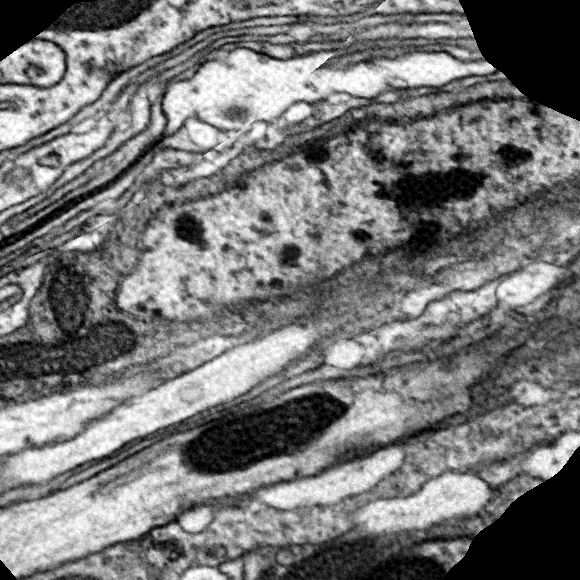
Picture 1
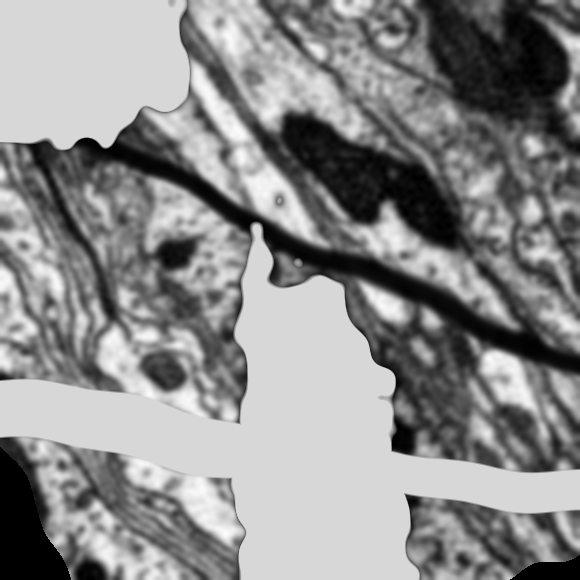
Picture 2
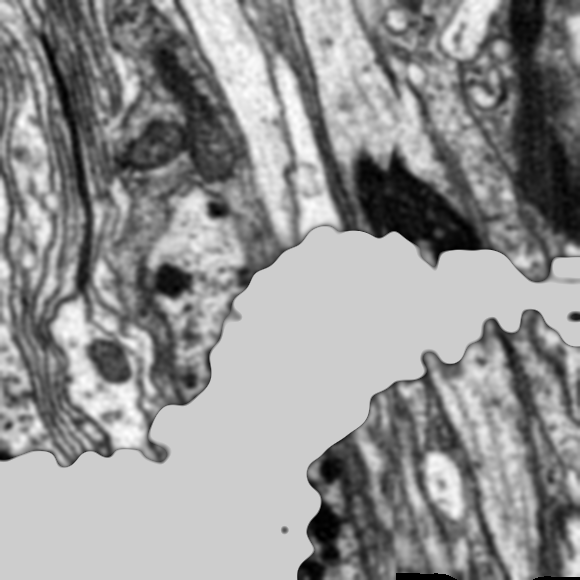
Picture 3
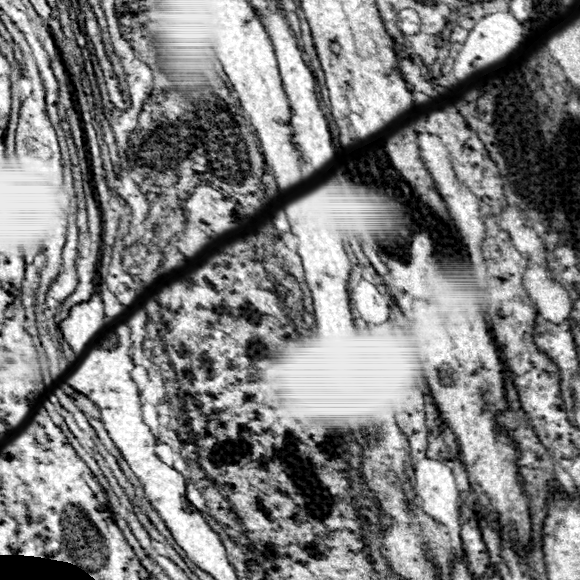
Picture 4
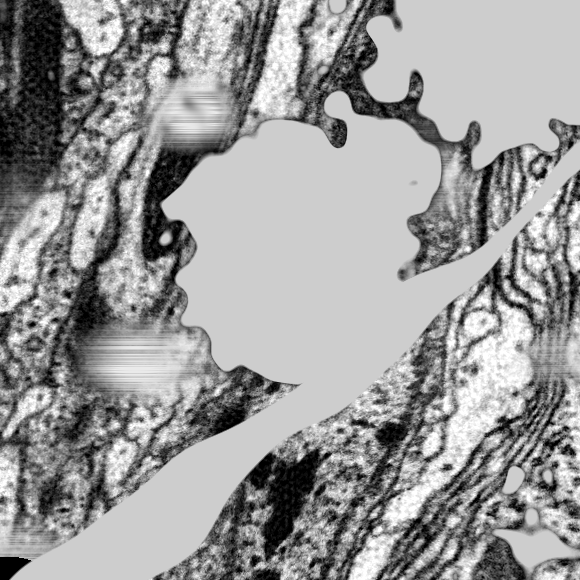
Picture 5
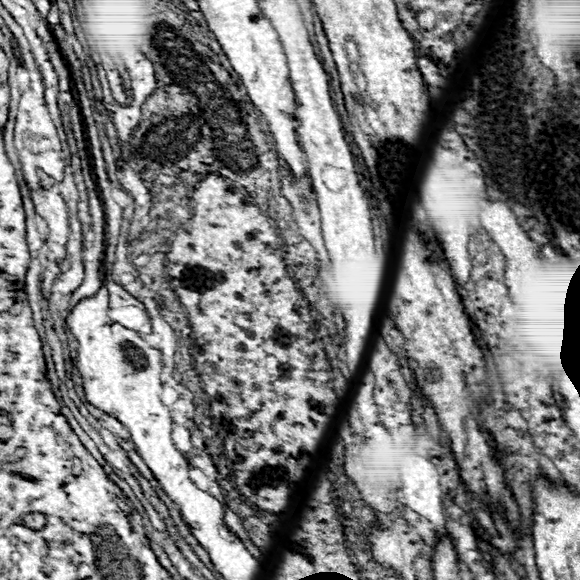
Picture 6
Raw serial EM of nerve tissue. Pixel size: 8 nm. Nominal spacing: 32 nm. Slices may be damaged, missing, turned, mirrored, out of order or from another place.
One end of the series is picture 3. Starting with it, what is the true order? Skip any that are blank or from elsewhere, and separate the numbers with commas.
3, 2, 4, 6, 1, 5

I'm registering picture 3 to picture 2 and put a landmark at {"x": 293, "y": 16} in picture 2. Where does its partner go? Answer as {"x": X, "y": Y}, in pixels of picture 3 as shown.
{"x": 399, "y": 59}

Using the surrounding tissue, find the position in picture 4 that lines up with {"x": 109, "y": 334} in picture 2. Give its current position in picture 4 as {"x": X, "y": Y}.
{"x": 86, "y": 306}

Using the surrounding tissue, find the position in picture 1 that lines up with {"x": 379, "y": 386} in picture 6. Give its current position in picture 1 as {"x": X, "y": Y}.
{"x": 426, "y": 315}

